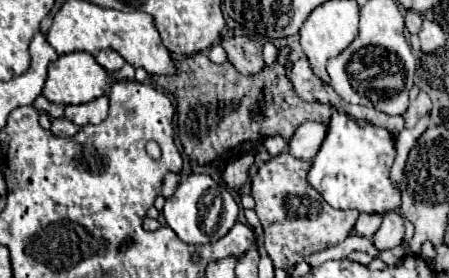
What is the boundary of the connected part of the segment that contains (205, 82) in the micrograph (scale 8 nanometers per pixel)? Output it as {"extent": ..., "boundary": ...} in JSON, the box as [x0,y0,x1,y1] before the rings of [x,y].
{"extent":[152,53,332,165],"boundary":[[[194,53],[178,61],[176,69],[176,75],[154,75],[152,81],[174,95],[180,143],[184,153],[198,165],[214,161],[244,141],[258,141],[272,135],[282,135],[288,141],[304,121],[326,121],[332,115],[332,109],[322,103],[298,99],[286,67],[280,63],[264,67],[258,75],[242,75],[228,61],[216,65],[206,53]]]}

